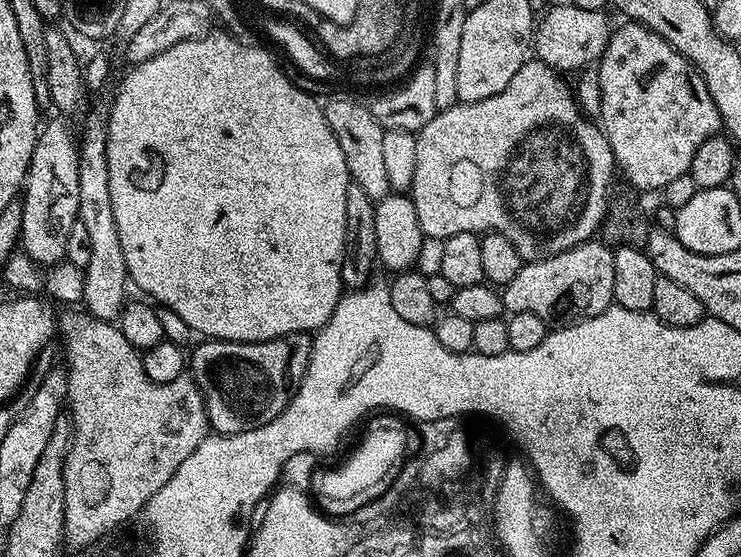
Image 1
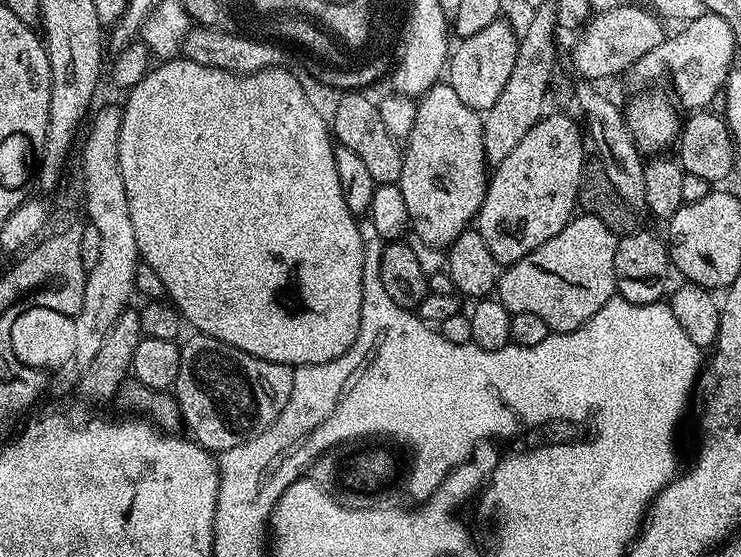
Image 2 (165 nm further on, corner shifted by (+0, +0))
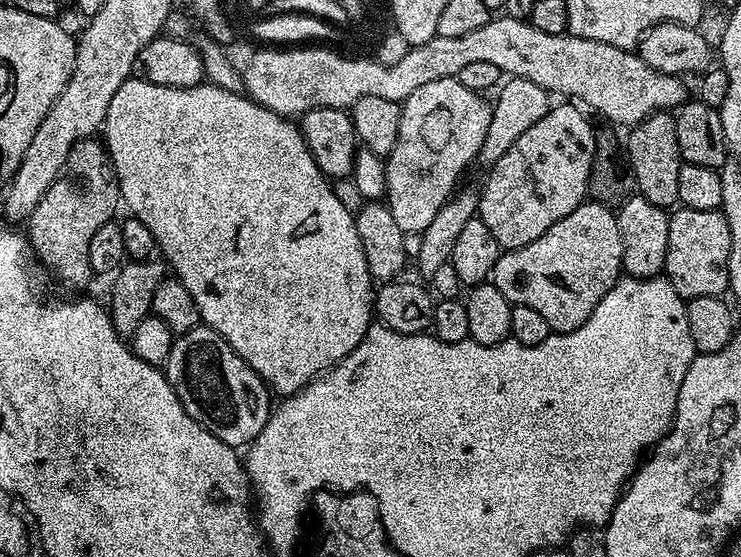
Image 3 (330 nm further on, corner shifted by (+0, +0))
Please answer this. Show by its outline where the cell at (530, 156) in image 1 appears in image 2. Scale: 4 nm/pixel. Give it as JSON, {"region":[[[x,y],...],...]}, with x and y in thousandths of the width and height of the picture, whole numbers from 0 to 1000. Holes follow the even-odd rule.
{"region":[[[603,147],[584,154],[565,174],[559,226],[544,260],[545,289],[540,314],[543,355],[548,355],[548,377],[555,415],[563,417],[583,443],[603,447],[641,397],[653,361],[656,336],[656,289],[652,269],[652,219],[649,203],[629,190],[613,169]]]}

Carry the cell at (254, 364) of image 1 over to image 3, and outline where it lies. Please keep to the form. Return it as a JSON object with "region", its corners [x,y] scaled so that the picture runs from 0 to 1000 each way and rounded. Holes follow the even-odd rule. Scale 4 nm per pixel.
{"region":[[[271,585],[233,609],[224,673],[251,743],[289,786],[320,808],[354,779],[370,738],[370,711],[356,682],[286,589]]]}

